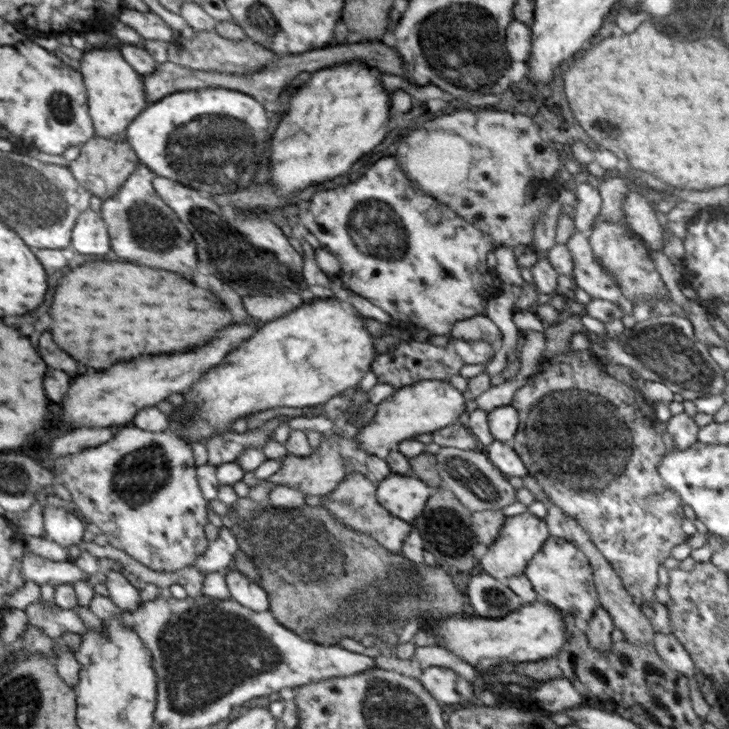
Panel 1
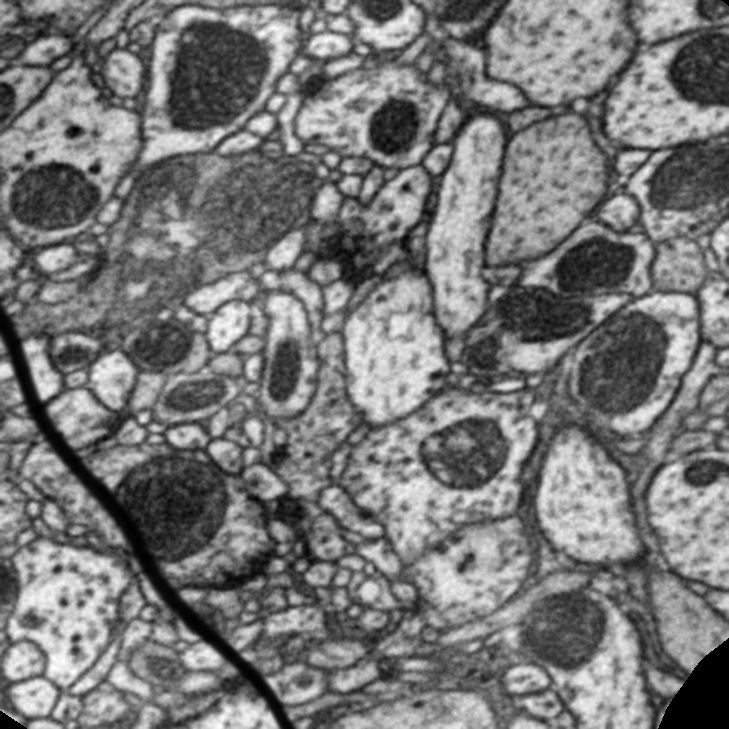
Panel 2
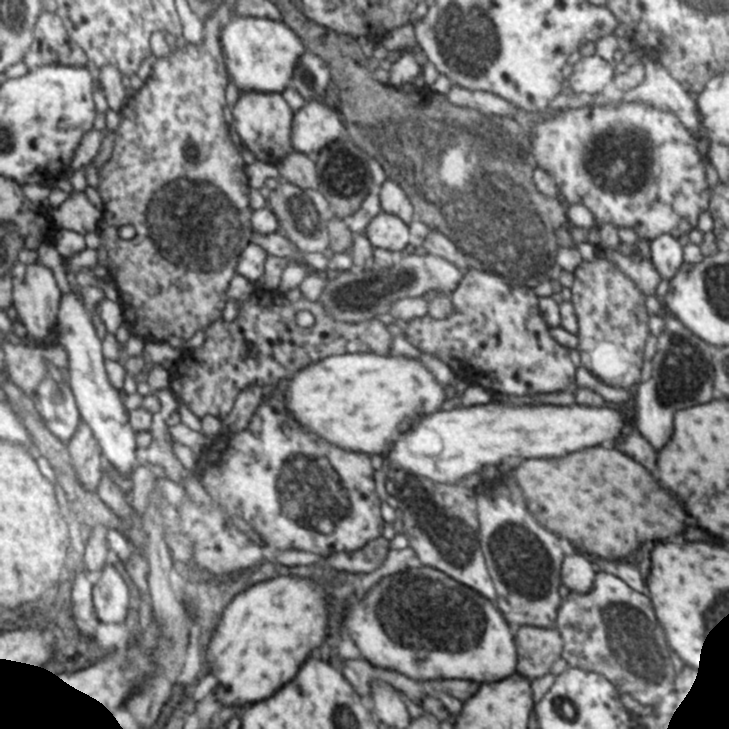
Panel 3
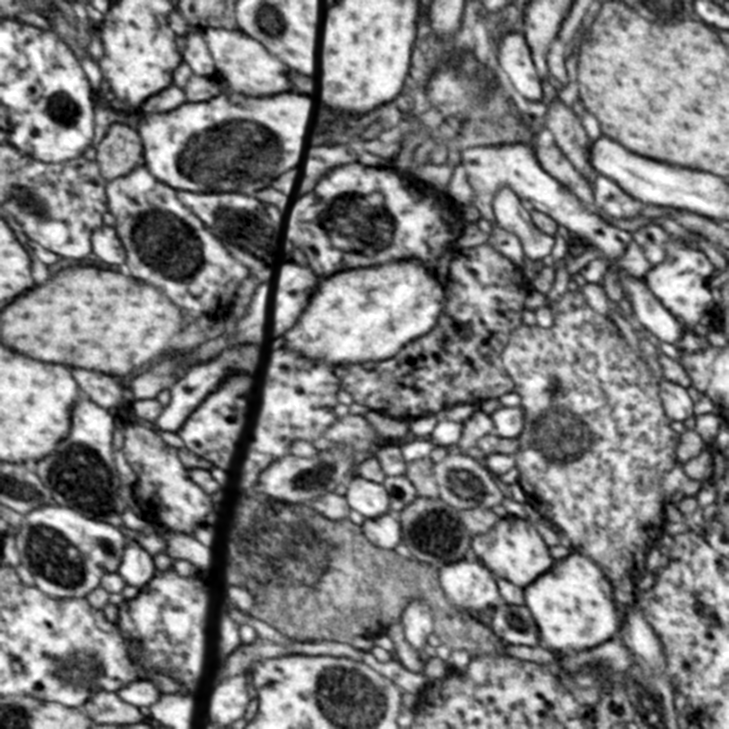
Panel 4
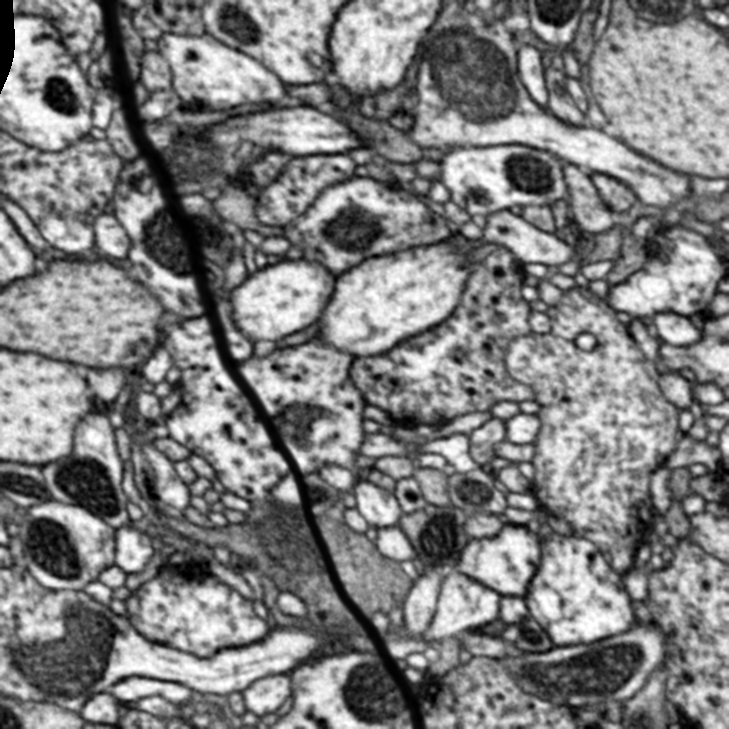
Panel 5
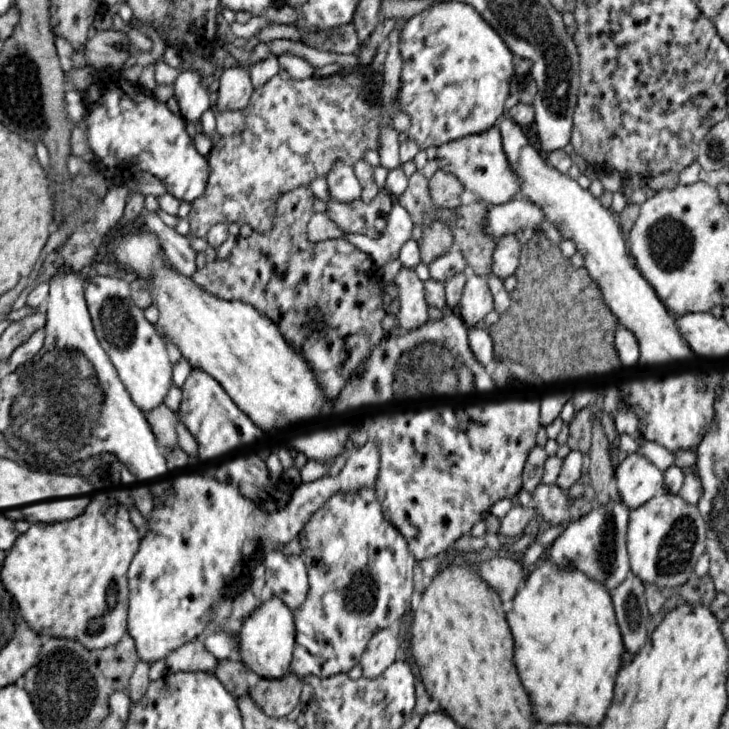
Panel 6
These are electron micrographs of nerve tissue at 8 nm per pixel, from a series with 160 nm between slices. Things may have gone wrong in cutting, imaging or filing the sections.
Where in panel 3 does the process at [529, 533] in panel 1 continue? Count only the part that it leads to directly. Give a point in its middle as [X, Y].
[314, 125]

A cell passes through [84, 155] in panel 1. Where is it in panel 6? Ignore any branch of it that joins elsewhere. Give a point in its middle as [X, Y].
[278, 696]

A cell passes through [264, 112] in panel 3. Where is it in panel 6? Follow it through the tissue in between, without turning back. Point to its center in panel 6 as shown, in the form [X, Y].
[480, 162]

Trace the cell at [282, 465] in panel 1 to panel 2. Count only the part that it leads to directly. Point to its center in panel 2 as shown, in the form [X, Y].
[299, 284]

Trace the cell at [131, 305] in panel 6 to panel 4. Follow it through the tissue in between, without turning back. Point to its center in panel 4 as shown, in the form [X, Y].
[489, 169]

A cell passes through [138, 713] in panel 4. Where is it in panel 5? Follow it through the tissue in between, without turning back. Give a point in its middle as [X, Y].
[102, 709]

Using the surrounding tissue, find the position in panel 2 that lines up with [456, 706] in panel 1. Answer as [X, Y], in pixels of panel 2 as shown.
[15, 258]

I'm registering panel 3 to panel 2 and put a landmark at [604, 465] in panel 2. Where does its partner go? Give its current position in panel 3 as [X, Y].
[330, 625]

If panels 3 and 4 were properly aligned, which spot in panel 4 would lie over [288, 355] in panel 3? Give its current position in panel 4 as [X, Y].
[427, 346]

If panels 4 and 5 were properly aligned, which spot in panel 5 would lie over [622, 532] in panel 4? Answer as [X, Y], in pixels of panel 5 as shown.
[622, 536]

